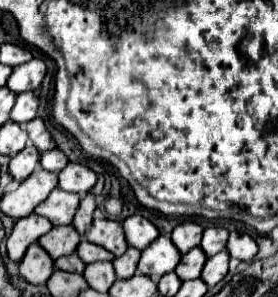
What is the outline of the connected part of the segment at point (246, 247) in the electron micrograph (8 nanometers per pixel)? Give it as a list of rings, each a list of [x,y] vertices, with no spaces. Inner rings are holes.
[[[231,232],[227,242],[227,252],[239,260],[253,260],[257,254],[257,242],[247,232]]]

